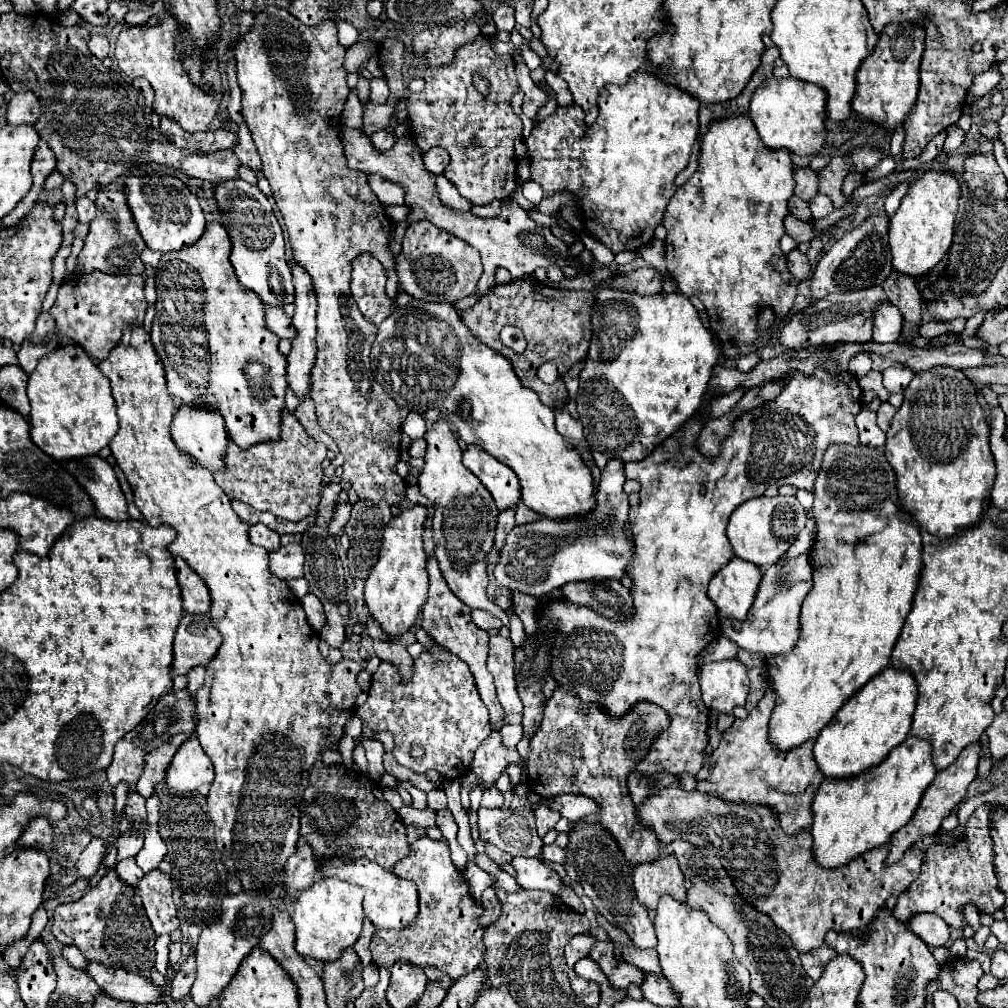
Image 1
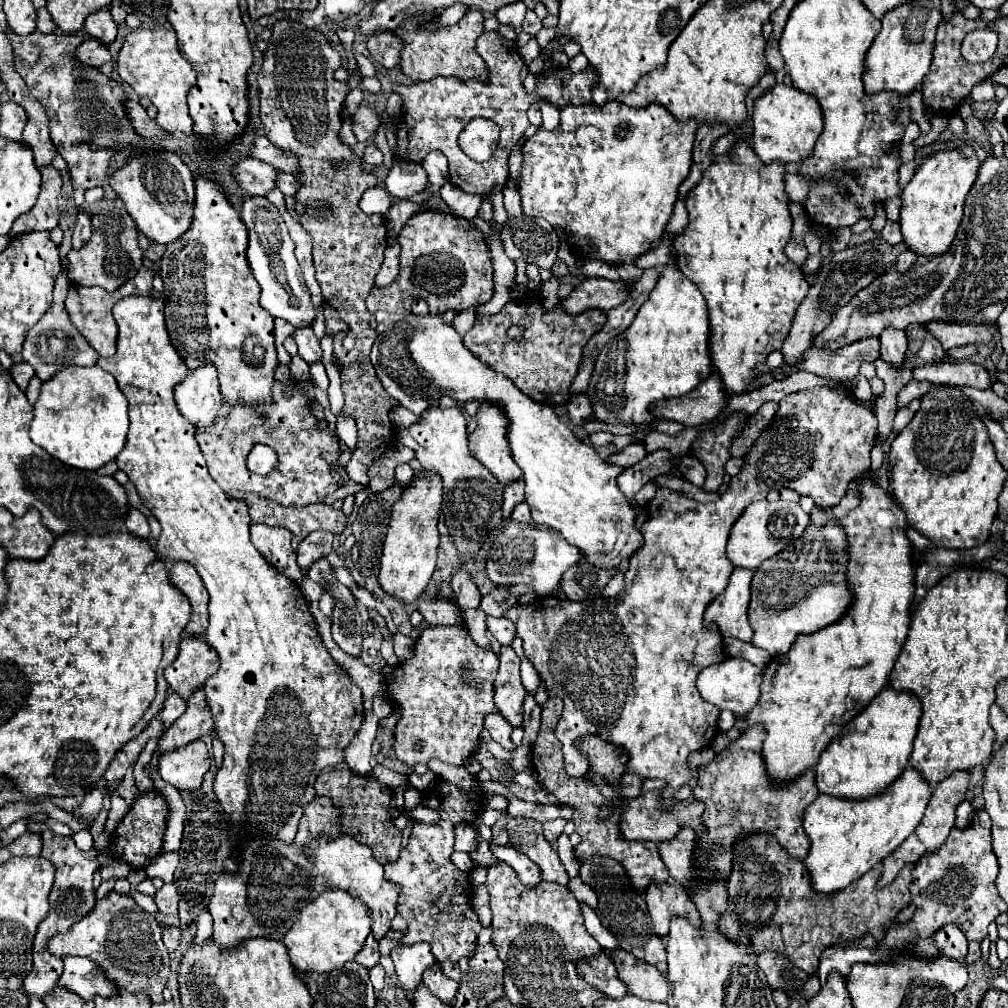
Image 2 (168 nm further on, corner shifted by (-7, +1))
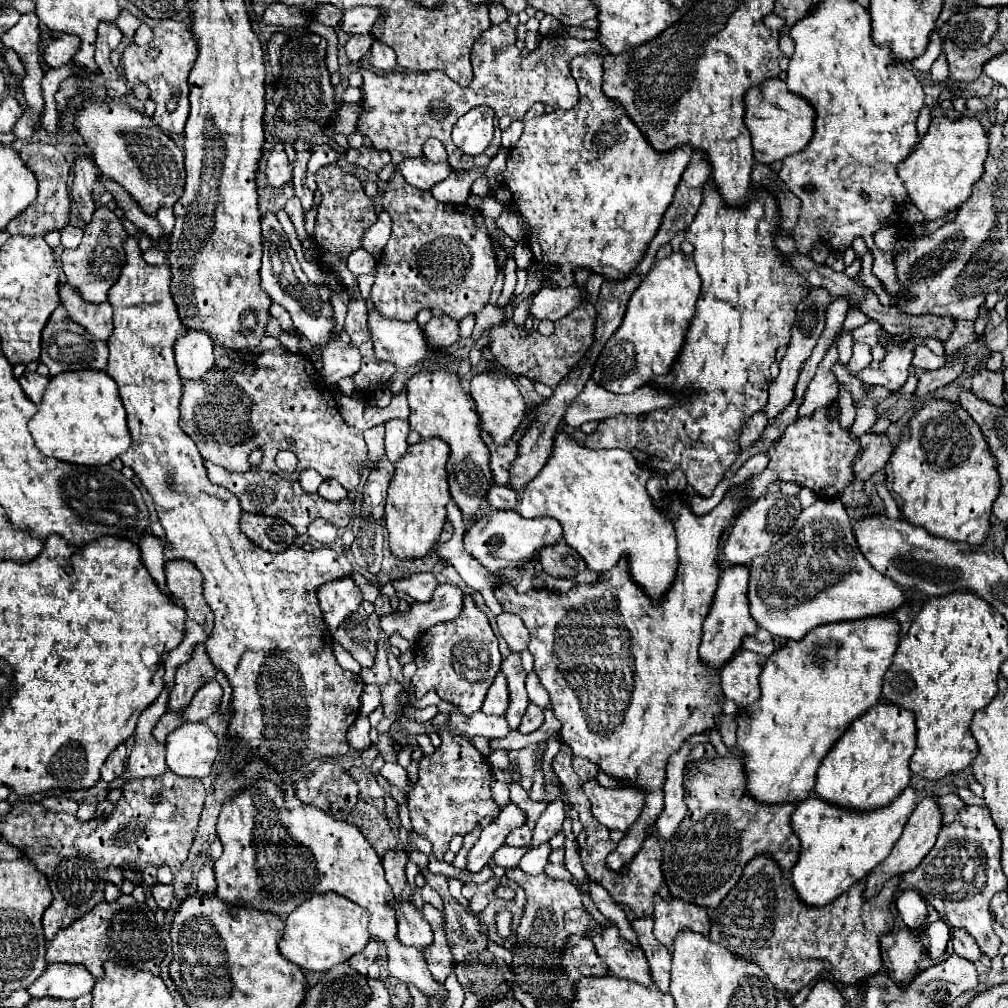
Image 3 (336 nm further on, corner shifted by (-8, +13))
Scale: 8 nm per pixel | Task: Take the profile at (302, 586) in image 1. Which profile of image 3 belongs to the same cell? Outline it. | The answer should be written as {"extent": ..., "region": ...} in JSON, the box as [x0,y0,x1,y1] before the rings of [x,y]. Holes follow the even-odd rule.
{"extent":[241,513,295,553],"region":[[[253,513],[241,515],[241,533],[247,535],[257,547],[273,553],[289,549],[295,541],[295,529],[287,521]]]}

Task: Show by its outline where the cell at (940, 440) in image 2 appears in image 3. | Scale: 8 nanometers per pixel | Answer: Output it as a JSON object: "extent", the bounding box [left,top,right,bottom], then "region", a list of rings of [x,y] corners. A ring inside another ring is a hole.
{"extent":[887,399,999,545],"region":[[[939,399],[929,401],[909,421],[901,443],[887,463],[887,489],[899,505],[903,519],[907,519],[911,525],[923,527],[931,535],[949,541],[983,545],[991,527],[991,505],[999,493],[999,475],[995,469],[995,459],[991,459],[987,443],[983,441],[981,429],[975,425],[975,421],[957,403]]]}

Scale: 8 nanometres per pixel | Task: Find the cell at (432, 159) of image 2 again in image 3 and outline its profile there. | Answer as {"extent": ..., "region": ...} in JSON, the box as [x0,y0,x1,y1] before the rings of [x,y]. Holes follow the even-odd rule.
{"extent":[423,139,447,163],"region":[[[427,139],[423,145],[423,155],[433,161],[433,163],[447,163],[447,153],[441,141],[437,139]]]}

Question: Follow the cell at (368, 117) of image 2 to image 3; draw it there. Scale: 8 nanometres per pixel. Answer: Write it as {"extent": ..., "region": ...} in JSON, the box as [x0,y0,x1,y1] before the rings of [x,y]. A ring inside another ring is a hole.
{"extent":[333,103,361,135],"region":[[[343,103],[337,111],[337,115],[333,117],[333,125],[335,131],[343,133],[343,135],[351,135],[357,129],[357,119],[359,119],[359,109],[361,105],[355,103]]]}

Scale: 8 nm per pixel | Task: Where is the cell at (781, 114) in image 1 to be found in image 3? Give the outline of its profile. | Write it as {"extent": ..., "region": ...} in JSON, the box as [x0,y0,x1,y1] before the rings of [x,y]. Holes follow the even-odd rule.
{"extent":[745,79,815,165],"region":[[[767,79],[745,93],[745,125],[751,133],[755,161],[769,165],[799,153],[811,141],[815,111],[803,97],[791,93],[781,79]]]}

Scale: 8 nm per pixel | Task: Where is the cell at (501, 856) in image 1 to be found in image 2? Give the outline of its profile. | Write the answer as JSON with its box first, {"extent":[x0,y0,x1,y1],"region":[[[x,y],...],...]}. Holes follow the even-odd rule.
{"extent":[492,819,508,845],"region":[[[500,819],[492,825],[492,845],[506,845],[508,833],[506,833],[506,819]]]}

